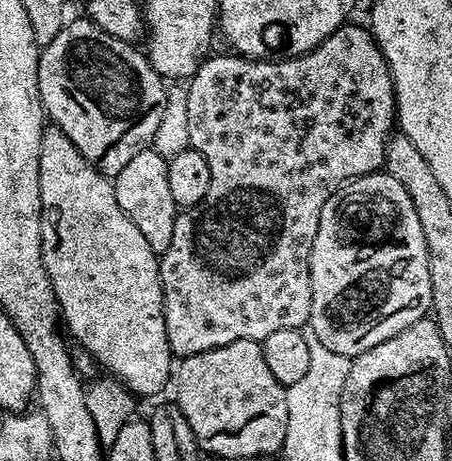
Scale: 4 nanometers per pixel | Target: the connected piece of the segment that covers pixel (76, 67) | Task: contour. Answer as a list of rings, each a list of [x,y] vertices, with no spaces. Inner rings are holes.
[[[89,19],[81,20],[82,21],[71,20],[69,23],[63,25],[60,35],[56,35],[56,39],[52,39],[52,43],[48,43],[41,52],[39,52],[38,86],[40,87],[40,99],[42,100],[42,105],[46,108],[47,118],[52,122],[53,128],[64,131],[64,135],[68,135],[68,139],[72,139],[72,143],[81,151],[84,155],[84,159],[88,159],[90,165],[96,166],[105,177],[113,179],[117,177],[120,171],[124,171],[125,165],[127,165],[135,155],[140,155],[140,151],[144,151],[153,146],[156,130],[160,127],[160,119],[164,119],[164,107],[166,106],[168,85],[161,74],[157,73],[155,69],[150,66],[150,61],[146,58],[145,52],[143,52],[141,48],[135,47],[128,41],[112,39],[112,35],[108,35],[108,31],[96,27]]]

